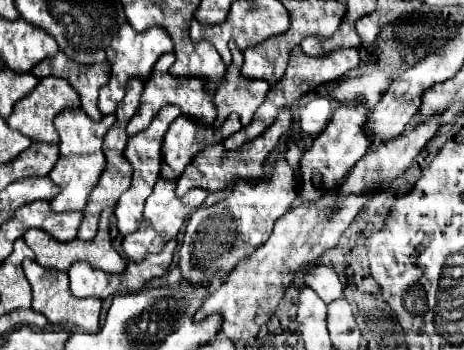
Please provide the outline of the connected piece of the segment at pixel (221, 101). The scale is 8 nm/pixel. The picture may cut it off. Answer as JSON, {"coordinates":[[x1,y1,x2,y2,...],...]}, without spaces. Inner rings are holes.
{"coordinates":[[229,41,229,51,233,53,233,63,227,67,215,93,217,119,213,127,219,127,229,113,239,113,243,127,247,127,253,119,253,113,267,97,271,85,263,79,245,79,241,75,243,51,233,41]]}

